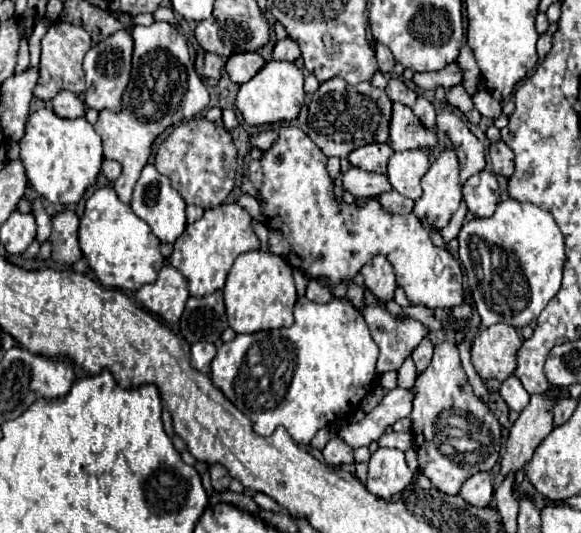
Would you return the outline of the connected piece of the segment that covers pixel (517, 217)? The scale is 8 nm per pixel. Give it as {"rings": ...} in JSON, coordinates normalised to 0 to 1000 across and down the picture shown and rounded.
{"rings":[[[876,371],[855,383],[845,409],[814,409],[797,420],[787,447],[790,488],[835,615],[859,604],[886,615],[914,608],[966,540],[972,458],[941,394]]]}

